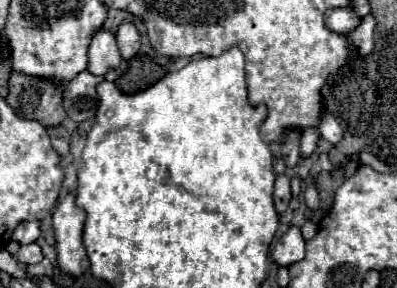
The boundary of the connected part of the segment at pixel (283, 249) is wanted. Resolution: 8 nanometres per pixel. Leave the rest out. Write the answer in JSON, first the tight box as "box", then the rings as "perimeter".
{"box":[273,226,305,268],"perimeter":[[[291,226],[281,240],[275,244],[273,248],[273,260],[277,266],[285,266],[289,268],[291,264],[299,262],[301,258],[305,258],[305,240],[301,236],[301,230]]]}

